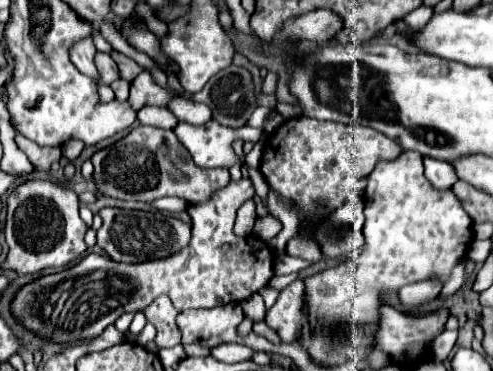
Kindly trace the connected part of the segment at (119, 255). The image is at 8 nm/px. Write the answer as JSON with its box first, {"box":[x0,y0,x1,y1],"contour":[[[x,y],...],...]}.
{"box":[97,208,191,264],"contour":[[[103,208],[101,212],[103,226],[97,230],[97,244],[119,262],[139,264],[145,260],[157,260],[171,254],[177,254],[191,240],[191,228],[171,216],[161,212],[143,212],[143,210],[121,210],[121,208]]]}

